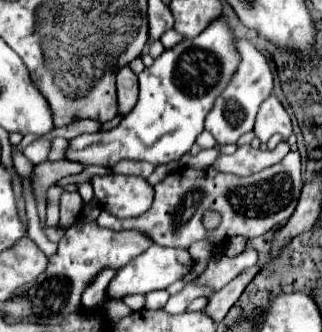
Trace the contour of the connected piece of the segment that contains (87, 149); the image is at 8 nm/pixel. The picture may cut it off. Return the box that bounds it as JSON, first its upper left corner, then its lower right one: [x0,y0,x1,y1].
[65,17,239,167]

